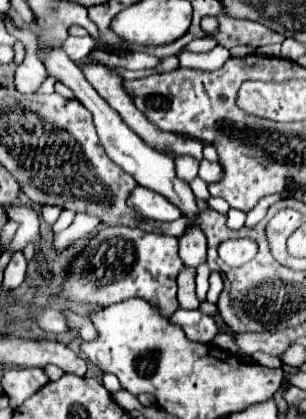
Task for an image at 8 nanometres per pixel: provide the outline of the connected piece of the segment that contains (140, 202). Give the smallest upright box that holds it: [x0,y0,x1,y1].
[127,185,181,221]

